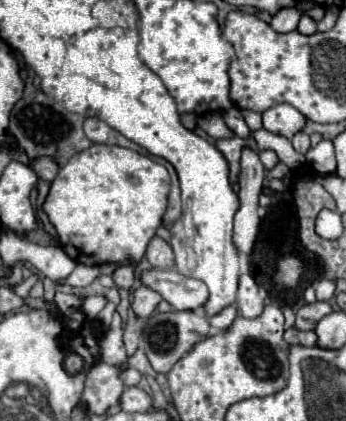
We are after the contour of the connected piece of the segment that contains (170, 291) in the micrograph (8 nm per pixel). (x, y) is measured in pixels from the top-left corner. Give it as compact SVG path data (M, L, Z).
M148 269L142 271L140 281L144 287L156 291L166 299L174 309L200 309L206 301L206 285L194 281L192 277L182 277L178 271Z

